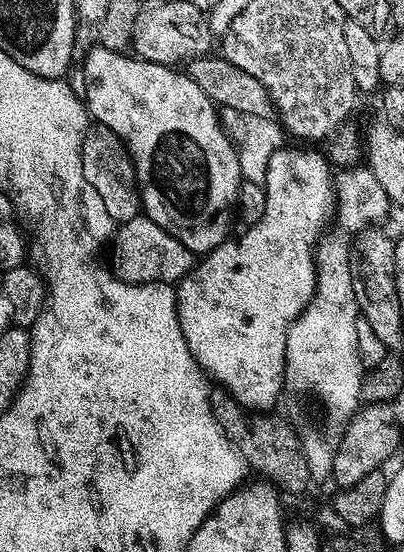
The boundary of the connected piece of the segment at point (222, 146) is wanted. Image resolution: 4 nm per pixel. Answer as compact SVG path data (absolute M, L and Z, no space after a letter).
M93 46L84 60L82 96L86 101L86 111L89 117L97 124L110 126L110 130L114 130L114 134L118 134L120 141L128 147L128 152L132 156L132 164L136 168L136 183L140 185L140 202L143 211L154 223L174 237L181 249L189 248L192 252L200 252L199 254L213 252L218 245L229 239L228 223L233 223L234 205L237 203L237 192L242 181L240 163L236 157L236 149L232 147L229 134L222 129L219 122L217 105L213 104L209 96L202 94L202 90L198 90L195 82L188 77L187 71L175 72L172 66L164 62L142 60L135 54L125 54L109 48Z

